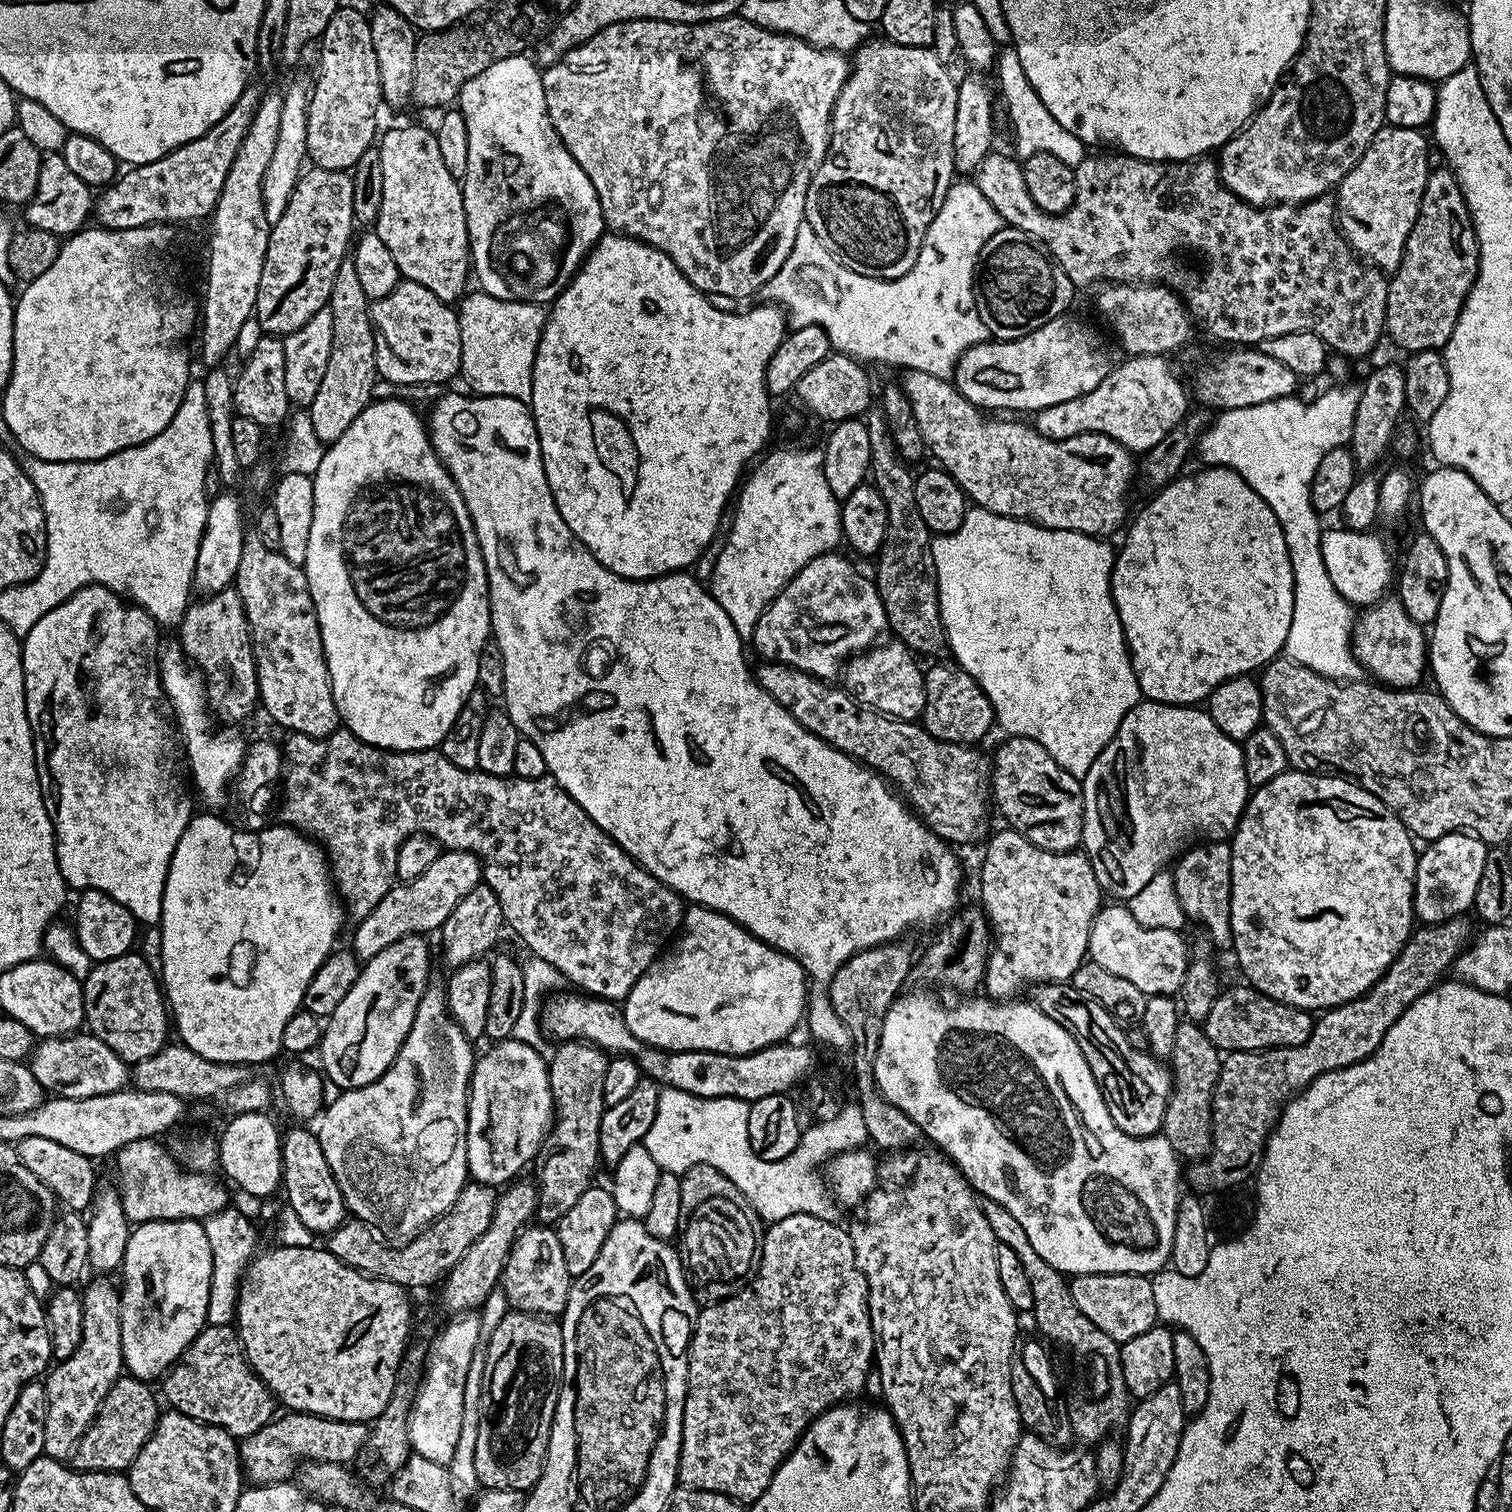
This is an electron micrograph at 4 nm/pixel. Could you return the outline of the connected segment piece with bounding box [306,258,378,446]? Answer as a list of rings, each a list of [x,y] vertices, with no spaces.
[[[345,258],[342,266],[338,266],[338,274],[334,274],[334,286],[330,290],[327,310],[334,320],[330,362],[326,362],[326,374],[322,374],[322,386],[318,386],[318,395],[306,408],[314,431],[325,446],[346,434],[350,422],[354,422],[354,418],[362,414],[366,405],[372,403],[372,387],[378,384],[370,301],[362,291],[358,274],[354,271],[354,262],[350,258]]]

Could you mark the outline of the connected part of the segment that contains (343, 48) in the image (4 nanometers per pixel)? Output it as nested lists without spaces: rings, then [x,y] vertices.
[[[341,6],[334,14],[334,18],[330,18],[326,30],[321,34],[318,47],[320,47],[320,73],[316,76],[316,85],[311,85],[308,97],[307,159],[322,170],[348,172],[354,168],[358,158],[361,158],[368,148],[373,147],[378,136],[376,111],[382,108],[378,61],[371,41],[369,17],[365,14],[363,16],[356,8]]]

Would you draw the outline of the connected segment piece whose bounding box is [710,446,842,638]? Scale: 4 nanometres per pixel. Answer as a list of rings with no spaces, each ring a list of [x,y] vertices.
[[[817,446],[817,448],[810,448],[808,450],[778,450],[776,452],[769,451],[758,463],[760,463],[754,470],[754,472],[749,476],[747,475],[747,478],[743,481],[742,487],[739,489],[738,492],[738,499],[735,501],[736,504],[736,517],[733,518],[732,524],[730,523],[730,527],[728,528],[728,541],[726,542],[726,546],[722,549],[719,549],[718,555],[720,556],[716,560],[716,565],[713,566],[712,568],[712,584],[710,583],[710,591],[712,596],[716,599],[718,602],[718,606],[722,606],[722,610],[726,610],[726,615],[730,618],[730,622],[734,622],[734,630],[738,630],[738,634],[742,638],[750,638],[754,634],[754,626],[758,622],[758,618],[762,618],[762,614],[764,611],[767,610],[769,604],[771,604],[773,598],[777,596],[781,592],[781,590],[788,585],[789,582],[793,580],[794,577],[800,573],[801,570],[806,567],[811,560],[814,558],[818,558],[822,554],[826,554],[827,552],[833,551],[837,546],[835,545],[836,543],[841,543],[842,540],[842,533],[840,531],[840,506],[841,506],[841,501],[837,500],[836,495],[833,494],[833,492],[830,490],[830,486],[826,482],[826,476],[823,474],[823,456],[824,456],[824,450],[823,447]]]

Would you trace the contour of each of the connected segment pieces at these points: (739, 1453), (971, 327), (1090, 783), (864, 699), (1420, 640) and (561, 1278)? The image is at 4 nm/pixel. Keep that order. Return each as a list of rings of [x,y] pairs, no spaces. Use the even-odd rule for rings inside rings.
[[[794,1214],[790,1218],[769,1223],[768,1233],[763,1233],[759,1245],[758,1263],[754,1275],[740,1291],[725,1300],[717,1300],[699,1309],[692,1326],[692,1340],[688,1344],[688,1389],[684,1399],[684,1417],[682,1418],[682,1442],[680,1443],[680,1467],[678,1480],[685,1488],[710,1490],[714,1494],[726,1494],[732,1500],[739,1500],[748,1506],[758,1499],[770,1478],[776,1473],[776,1467],[796,1447],[800,1435],[808,1429],[827,1408],[851,1401],[864,1388],[868,1380],[868,1368],[874,1364],[874,1337],[872,1319],[868,1313],[868,1283],[854,1258],[852,1234],[847,1227],[839,1228],[836,1220],[823,1220],[810,1214]]]
[[[975,182],[953,183],[934,222],[930,222],[930,230],[926,230],[922,250],[918,250],[918,262],[914,262],[902,278],[883,280],[842,266],[840,260],[828,253],[822,238],[818,238],[818,234],[814,234],[812,227],[805,222],[798,226],[798,236],[794,238],[794,246],[786,262],[782,262],[782,270],[778,270],[778,274],[764,285],[762,296],[765,301],[783,307],[787,323],[793,329],[811,324],[824,328],[829,345],[837,353],[861,362],[878,360],[882,364],[901,364],[904,370],[913,368],[934,374],[934,378],[952,380],[962,354],[989,339],[986,322],[982,322],[976,309],[977,289],[974,285],[978,280],[982,246],[986,246],[988,239],[1001,226],[998,210],[986,202],[986,194],[978,190]]]
[[[1147,698],[1122,718],[1114,738],[1094,758],[1094,766],[1090,766],[1082,783],[1082,848],[1092,859],[1101,893],[1109,892],[1120,902],[1131,900],[1154,874],[1162,871],[1162,866],[1171,865],[1193,842],[1227,841],[1236,831],[1250,795],[1240,744],[1218,730],[1208,711],[1187,704],[1159,704]]]
[[[899,642],[892,644],[877,643],[866,652],[861,652],[849,659],[842,669],[843,687],[853,700],[857,700],[865,708],[873,708],[876,712],[884,716],[893,716],[895,720],[919,721],[924,714],[924,703],[926,694],[924,693],[924,672],[916,665],[917,657],[909,648]]]
[[[1383,598],[1365,607],[1354,620],[1354,651],[1365,673],[1373,672],[1377,681],[1389,688],[1412,690],[1423,676],[1430,660],[1425,629],[1402,606],[1398,598]]]
[[[525,1227],[508,1251],[508,1260],[504,1264],[504,1273],[500,1275],[499,1287],[515,1311],[535,1312],[537,1316],[556,1318],[563,1313],[574,1277],[566,1270],[566,1258],[562,1254],[562,1242],[556,1228],[532,1227]]]

